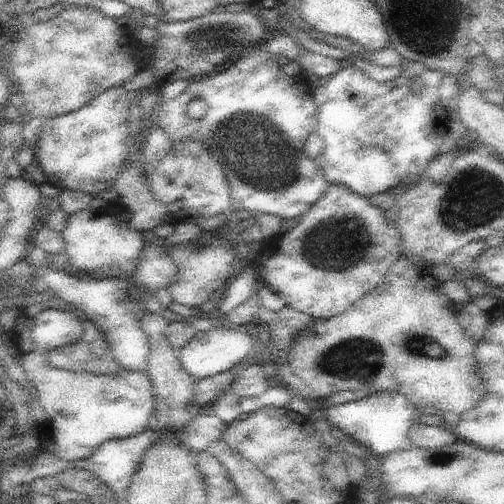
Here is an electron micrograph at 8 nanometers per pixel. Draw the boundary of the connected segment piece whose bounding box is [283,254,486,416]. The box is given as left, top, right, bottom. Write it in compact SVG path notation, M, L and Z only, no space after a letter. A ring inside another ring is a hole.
M402 254L384 281L349 306L343 314L299 330L283 367L298 376L320 400L327 402L342 390L354 392L369 389L378 394L396 391L404 394L419 410L434 407L441 414L451 411L461 416L476 408L482 398L486 398L486 386L476 370L478 362L475 351L478 345L461 328L456 318L458 308L444 294L440 282L426 266L412 266L408 257Z

